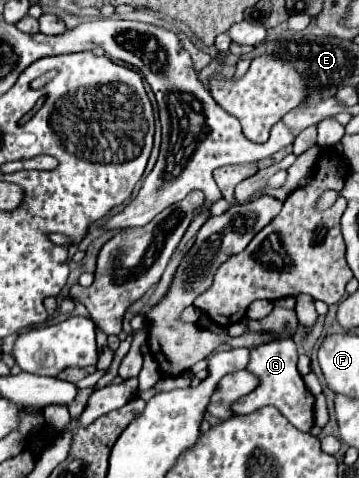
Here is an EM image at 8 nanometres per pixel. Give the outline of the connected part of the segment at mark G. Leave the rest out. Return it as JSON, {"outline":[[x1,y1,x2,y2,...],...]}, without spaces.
{"outline":[[273,340,273,342,267,342,267,344,259,344,259,346,253,346,251,348,251,354,249,354,249,364,247,364,247,370,251,370,251,374,259,380,259,386,239,398,235,404,233,404,233,412,235,414,251,414,255,410,259,410,261,406,275,406,295,428,303,430,303,432,309,432,311,426,313,426,313,394,305,388,303,380,301,380,301,374,297,372,297,346,293,340]]}

